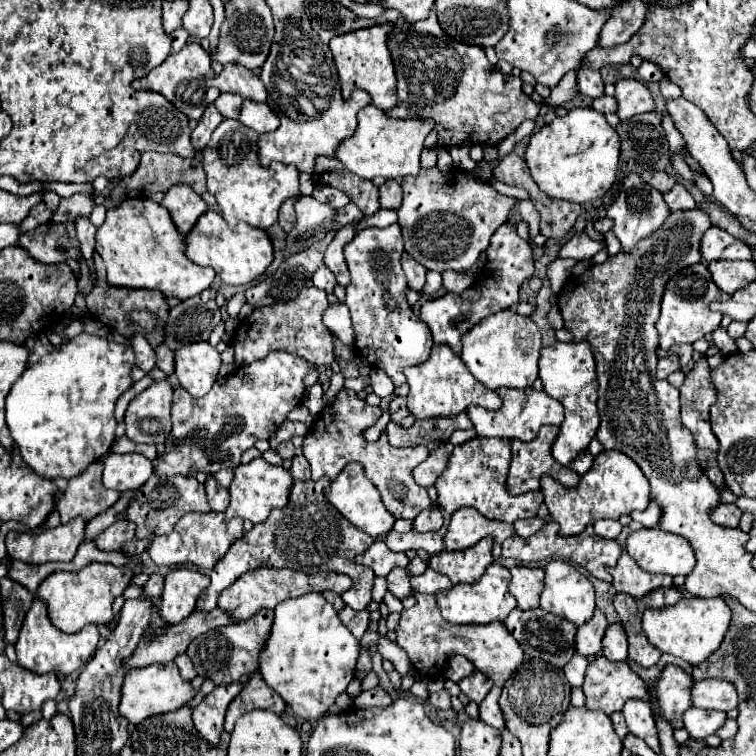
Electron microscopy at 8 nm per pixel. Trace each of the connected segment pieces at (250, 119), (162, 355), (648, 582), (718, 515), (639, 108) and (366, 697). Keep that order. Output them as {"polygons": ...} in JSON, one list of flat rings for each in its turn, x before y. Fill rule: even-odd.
{"polygons":[[[249,99,243,101,239,121,257,133,269,133,279,127,279,119,267,103,253,103]],[[159,345,159,347,155,349,155,355,157,355,157,367,159,367,165,375,173,373,173,367,175,367,173,351,171,351,169,347,165,347,165,345]],[[625,551,619,557,619,563,615,567,609,567,609,573,613,575,615,591,627,593,633,599,641,599,653,589,661,589,661,587,671,587,673,585,673,577,671,575,653,575,653,573,641,571,639,565]],[[719,503,715,507,715,511,709,511,709,517,713,517,713,521,717,525,725,525,725,527,737,527,739,517,741,517,741,509,735,503]],[[621,79,615,83,615,99,619,103,617,117,621,121,631,119,633,115,657,111,655,99,649,91,649,87,637,79]],[[373,687,369,691,363,691,361,695,355,697,355,707,357,709,369,709,369,707,387,707,389,703,393,703,391,695,381,689,381,687]]]}

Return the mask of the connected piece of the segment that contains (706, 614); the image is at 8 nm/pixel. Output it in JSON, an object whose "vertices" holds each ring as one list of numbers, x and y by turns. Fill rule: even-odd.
{"vertices":[[683,597,677,605,645,611,641,625,649,643,657,647,661,653,675,655,691,665,697,665,705,661,721,645,723,635,729,629,729,621,731,621,731,611,721,597,713,597,713,599]]}

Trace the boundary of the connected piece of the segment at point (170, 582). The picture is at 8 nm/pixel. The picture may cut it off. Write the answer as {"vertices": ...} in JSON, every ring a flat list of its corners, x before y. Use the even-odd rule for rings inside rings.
{"vertices":[[185,567,169,571,165,575,165,587,161,593,161,603,157,607,161,619,165,619,169,625,187,619,195,609,197,597,209,583,211,581,207,575]]}

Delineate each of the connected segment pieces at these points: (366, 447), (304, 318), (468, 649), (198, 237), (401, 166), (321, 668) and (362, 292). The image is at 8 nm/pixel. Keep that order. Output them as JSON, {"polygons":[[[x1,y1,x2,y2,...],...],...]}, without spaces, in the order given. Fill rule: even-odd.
{"polygons":[[[341,389,335,403,329,405,323,413,317,415,311,431,307,433,307,439,303,441,303,455,311,465,313,479,319,479,321,475,327,475,329,479,335,479,347,463,351,463,351,461,361,463,363,469,365,469,365,475,379,489,387,511,395,519,403,517,403,519,413,521,421,511,427,511,433,505,429,495,427,495,427,489,419,487,413,481,413,475,411,475,413,467,417,463,421,463,429,455,429,451,423,445,409,447,409,449,395,449,395,447,389,445,385,433,381,433,381,437,375,443,369,443,363,437,363,431,367,427,375,425,379,417,381,417,379,407,367,405,363,399,359,399,355,395,355,391]],[[305,287,295,301,289,301,283,307,255,309,251,317,241,321,237,335,231,343,235,349,235,363,249,365,265,357,269,351,289,351,289,353,301,355,309,363,329,367,335,359,333,357,333,337,321,321,327,307,329,303,327,303,325,291,317,287]],[[413,591,413,595,415,595,417,603,415,603,415,607,401,611,401,619,395,629,395,633,397,633,395,643,409,655,417,673,423,677,441,675,443,663,447,661,447,657,451,657,455,653,455,655,467,657,497,687,503,687,507,677,523,661,523,649,513,639,513,635,505,629,505,625,503,623,489,623,485,627,461,627,461,625,449,623,441,617,435,595,425,595,425,593,415,593,415,591]],[[209,209,199,217,193,231,185,235,185,241,187,241,187,257,197,265,213,267,215,273,223,279,223,283,229,283,229,285,251,283,253,279,265,273,265,269,271,265,275,255,273,239,267,235,267,231,249,227,245,223,231,227,213,209]],[[367,105,357,115,355,133,349,139,341,141,335,157,361,179,395,179,405,175,417,175,421,169,419,155,423,151,423,141,433,129,433,125,433,119,393,119,377,107]],[[309,593,305,597,295,597,279,603,273,611,273,625,269,639,259,655,259,673,269,687,273,687,283,701,293,709,293,713,305,721,317,721,335,703,335,699,345,693,347,685,355,677,357,659,361,645,351,635,351,631,341,623,333,605,323,597,323,593]],[[393,223,385,229,363,229,345,247,345,259,351,273,345,305,349,307,353,319,355,347,365,355,369,365,381,367,391,377,395,387,405,383,403,369,407,365,427,361,433,347,429,327,411,311,405,299,407,281,399,263,401,253,403,237,399,223]]]}

